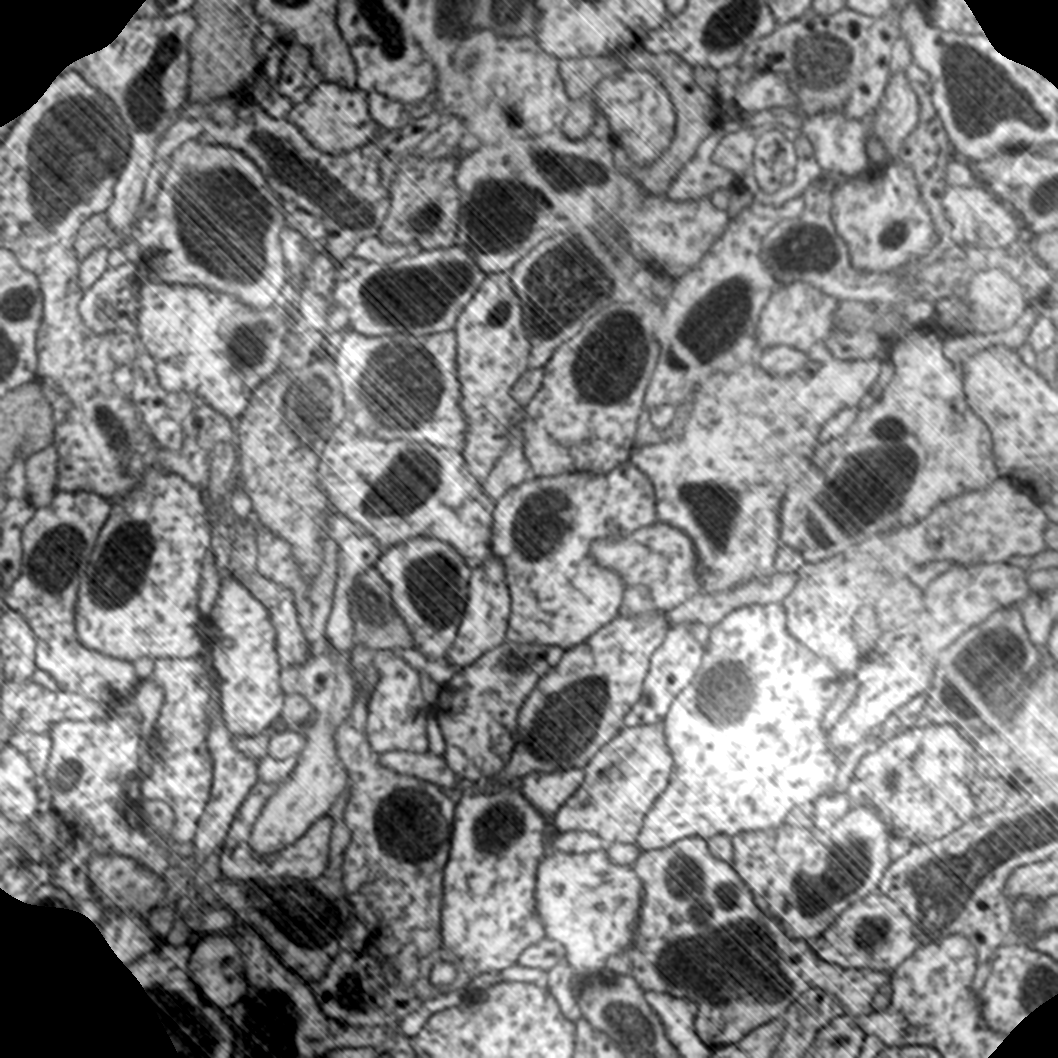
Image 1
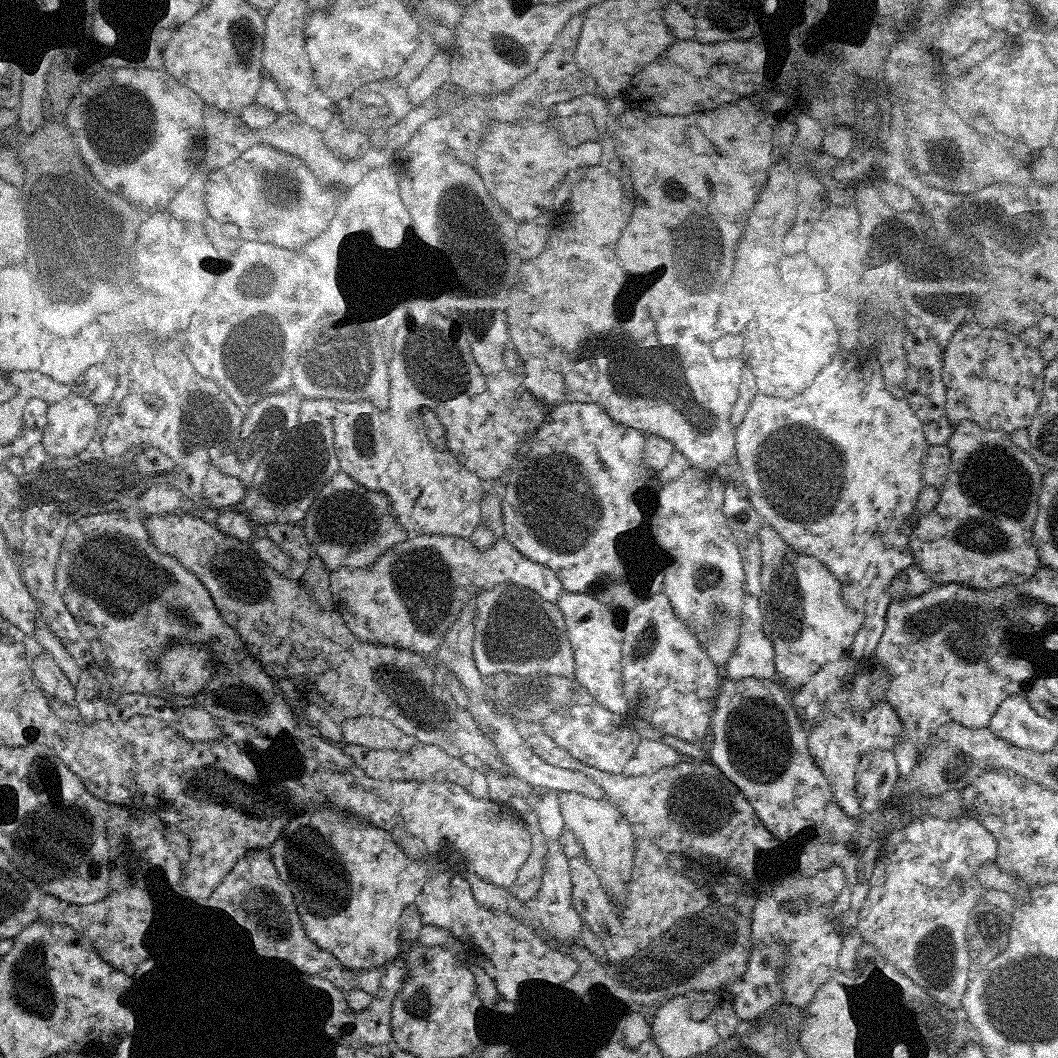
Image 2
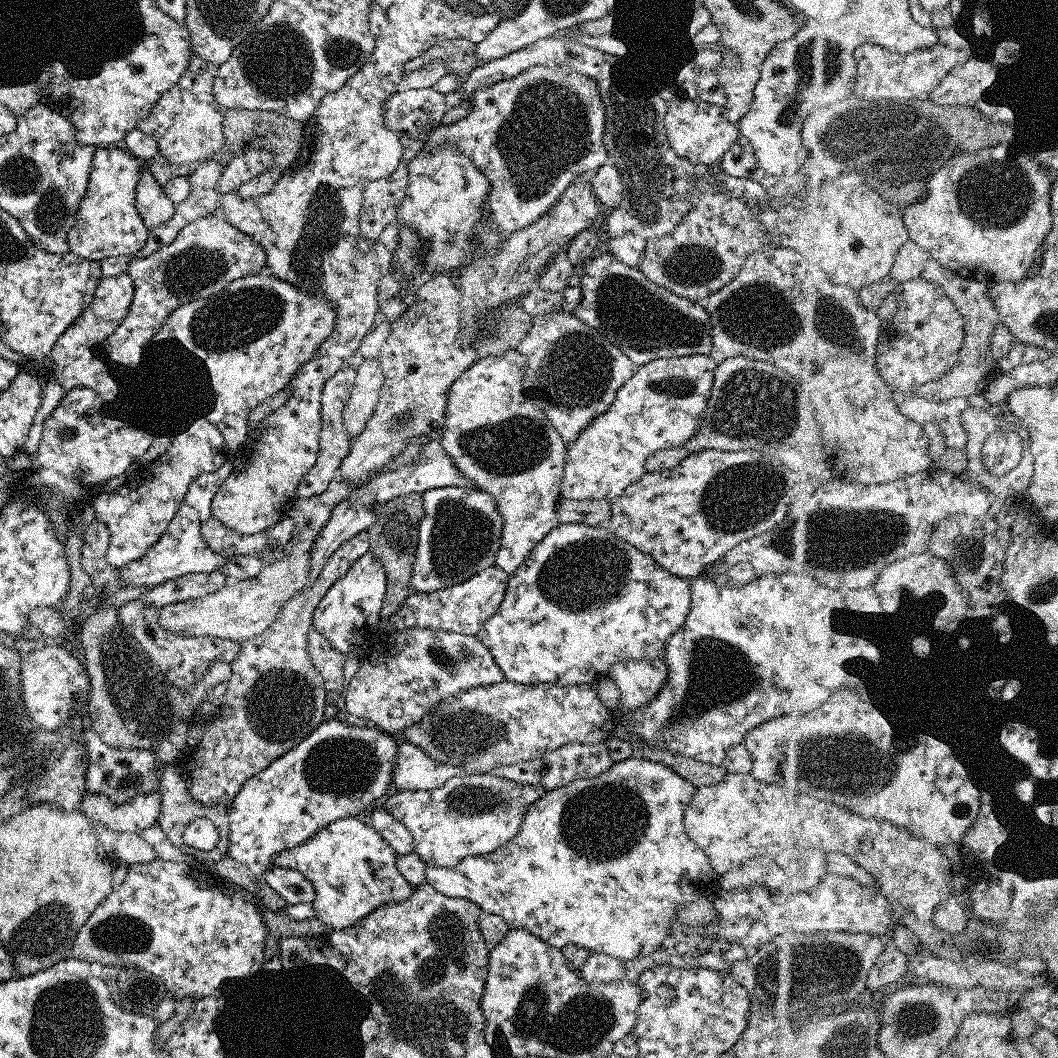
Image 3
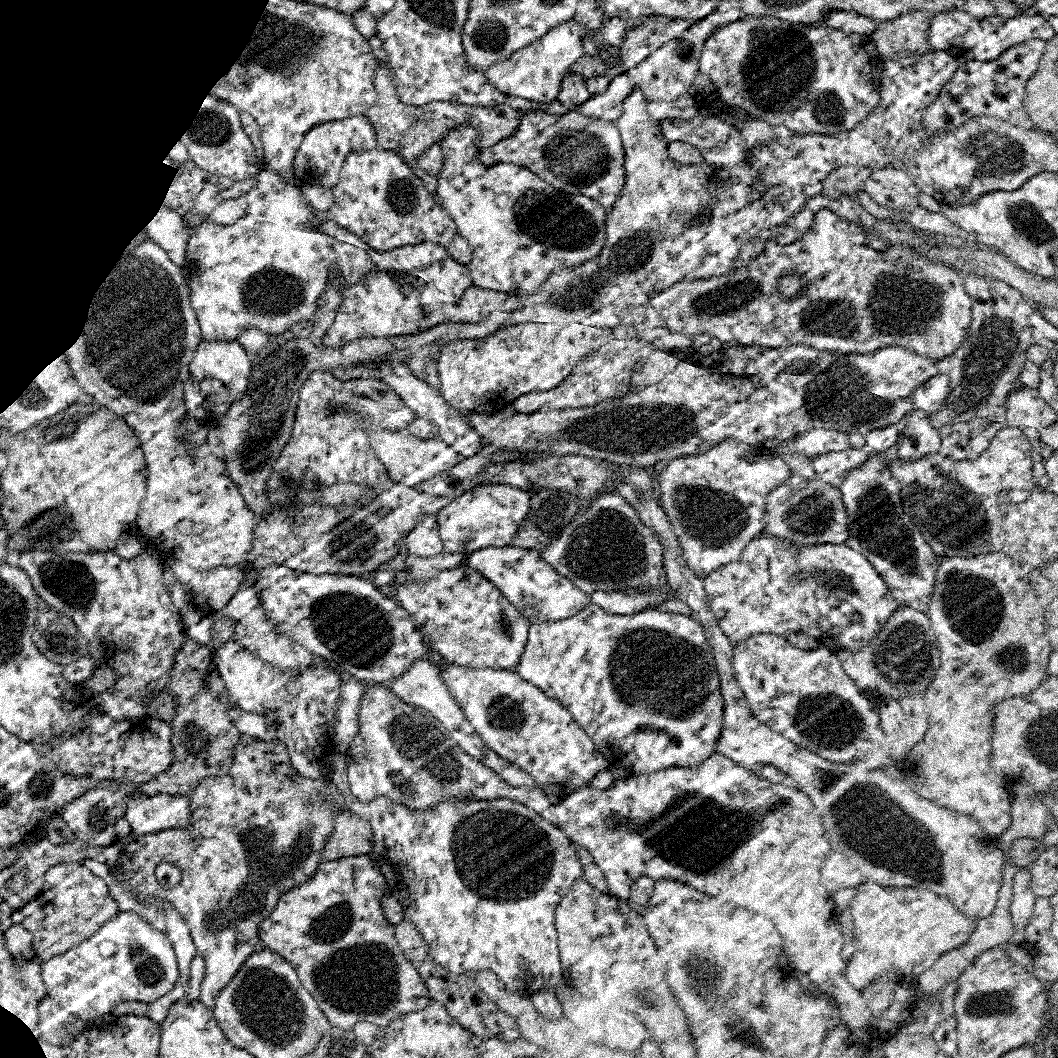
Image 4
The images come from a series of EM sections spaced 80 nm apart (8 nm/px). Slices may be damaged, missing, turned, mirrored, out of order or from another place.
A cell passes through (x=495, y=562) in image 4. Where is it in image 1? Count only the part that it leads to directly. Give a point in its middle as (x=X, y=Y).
(x=488, y=611)

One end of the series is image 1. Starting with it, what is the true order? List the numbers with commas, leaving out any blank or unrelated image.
1, 3, 2, 4

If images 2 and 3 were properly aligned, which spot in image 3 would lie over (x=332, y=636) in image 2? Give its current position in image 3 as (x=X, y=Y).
(x=466, y=347)

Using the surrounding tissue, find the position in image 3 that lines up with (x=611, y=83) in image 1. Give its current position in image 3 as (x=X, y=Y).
(x=928, y=290)

